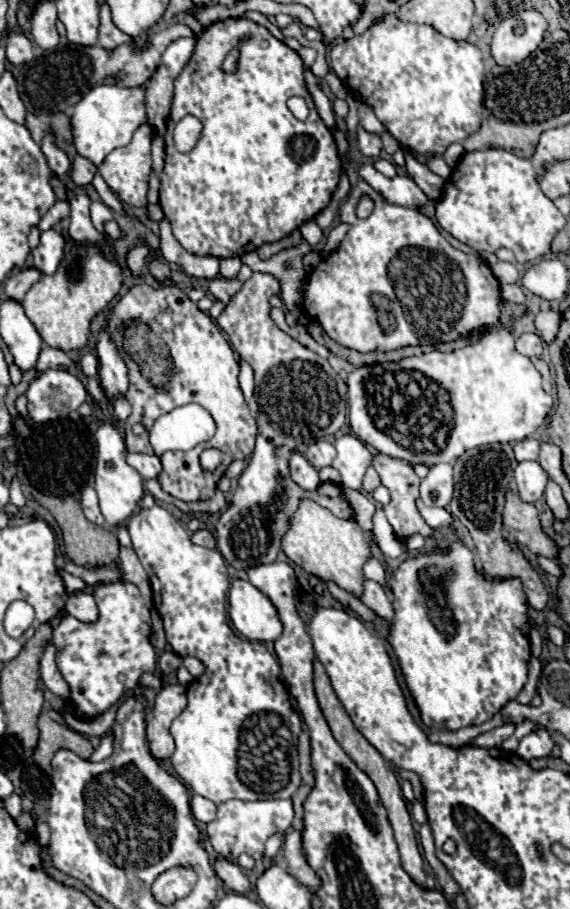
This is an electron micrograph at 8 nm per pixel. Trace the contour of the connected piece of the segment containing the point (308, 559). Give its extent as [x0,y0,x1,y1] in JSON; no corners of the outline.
[282,497,372,597]

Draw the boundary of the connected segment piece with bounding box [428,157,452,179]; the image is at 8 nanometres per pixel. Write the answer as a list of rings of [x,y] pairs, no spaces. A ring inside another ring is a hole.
[[[440,157],[440,159],[430,159],[430,161],[428,161],[428,167],[430,167],[436,175],[440,175],[440,177],[444,177],[444,179],[448,179],[450,173],[452,173],[452,169],[444,163],[442,157]]]

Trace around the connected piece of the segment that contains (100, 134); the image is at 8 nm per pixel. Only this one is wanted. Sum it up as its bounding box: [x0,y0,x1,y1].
[70,85,146,165]

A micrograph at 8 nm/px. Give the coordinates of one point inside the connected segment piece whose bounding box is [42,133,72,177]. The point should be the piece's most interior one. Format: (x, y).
(58, 160)

